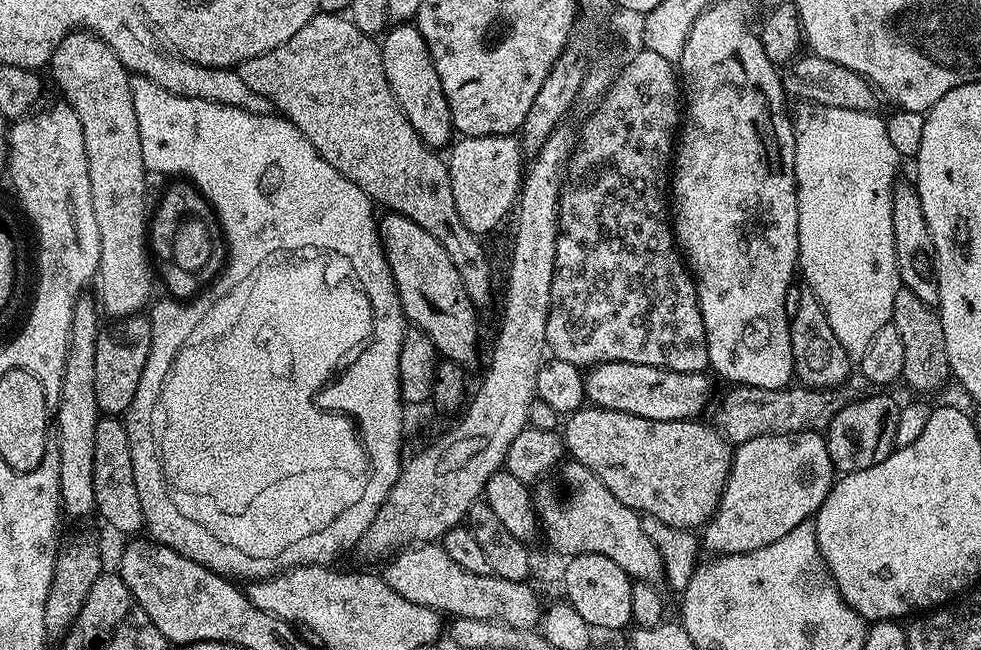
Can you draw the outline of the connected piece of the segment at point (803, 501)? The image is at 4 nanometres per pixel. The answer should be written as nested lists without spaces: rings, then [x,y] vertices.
[[[819,431],[770,433],[750,438],[735,445],[730,474],[722,490],[716,513],[702,529],[702,544],[709,553],[725,556],[733,552],[742,554],[770,546],[778,538],[786,538],[794,526],[811,521],[830,494],[834,483],[834,469],[828,441]]]

